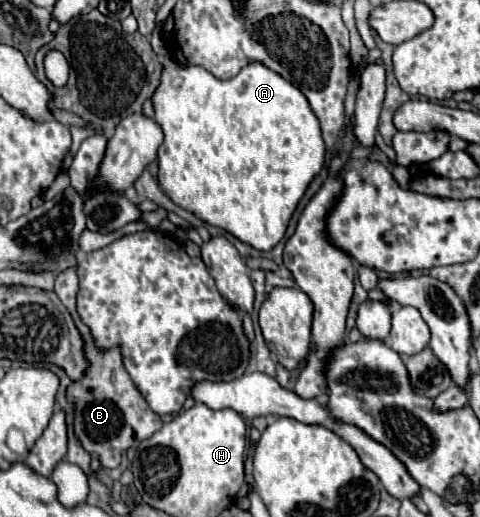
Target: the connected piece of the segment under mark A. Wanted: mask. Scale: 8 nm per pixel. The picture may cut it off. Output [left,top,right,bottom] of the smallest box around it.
[151,56,325,250]

